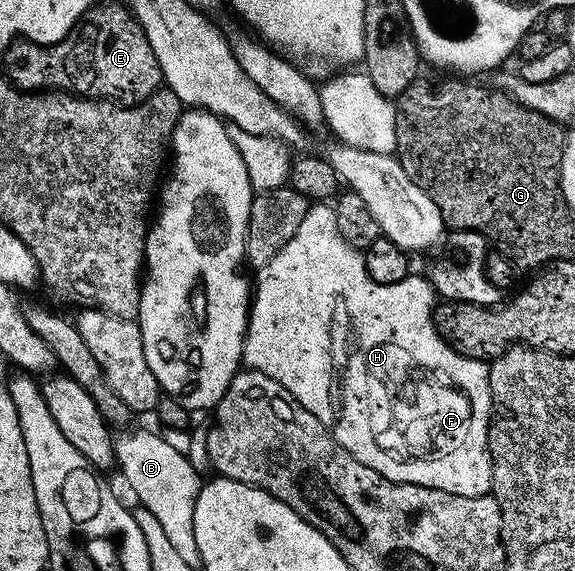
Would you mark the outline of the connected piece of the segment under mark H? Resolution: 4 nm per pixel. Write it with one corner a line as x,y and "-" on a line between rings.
318,201
313,205
307,206
304,213
304,221
300,221
300,229
296,229
296,233
292,237
292,241
288,241
288,245
284,245
284,249
280,253
276,253
268,261
268,265
264,265
258,272
258,283
253,284
252,298
250,300
250,317
246,320
246,340
242,346
242,358
245,366
251,371
259,371
268,377
272,377
272,381
280,381
280,385
284,385
284,389
288,389
288,393
292,393
292,397
296,397
296,401
300,401
300,405
304,409
308,409
308,413
312,413
312,417
316,417
322,424
330,430
334,440
341,445
348,453
352,453
352,457
356,457
356,461
360,461
364,465
368,465
368,469
376,469
376,473
380,473
384,477
388,477
388,481
393,483
411,483
412,485
420,485
421,487
431,487
432,489
440,489
447,491
453,495
460,497
468,497
469,499
477,499
479,495
485,495
491,490
494,482
494,465
490,462
490,450
488,449
488,437
468,437
468,447
452,447
452,455
442,459
442,461
422,461
416,465
404,463
404,455
400,451
400,437
394,435
394,461
384,455
380,449
366,449
364,451
364,437
366,437
366,425
392,401
398,399
398,393
408,385
410,377
414,375
414,371
418,371
418,375
422,375
422,379
430,379
434,385
438,385
440,389
444,387
446,379
456,379
460,383
460,389
466,389
468,395
472,397
476,409
480,409
480,415
484,415
484,427
490,427
492,418
492,404
490,401
490,368
483,360
468,359
460,354
455,347
451,347
445,339
442,338
436,326
436,311
434,315
434,299
436,300
436,292
434,286
431,285
429,278
418,276
418,273
412,273
404,281
400,281
396,285
380,285
374,283
372,277
366,268
365,254
359,248
348,245
348,241
344,241
344,237
340,237
340,229
336,229
336,213
333,206
327,205
325,202

